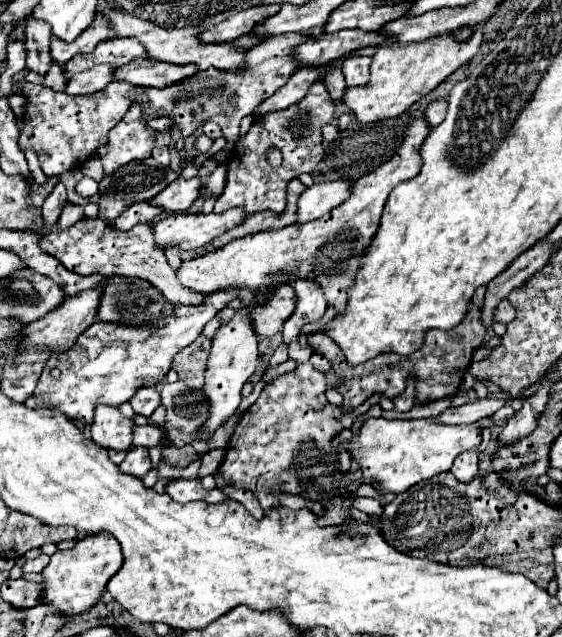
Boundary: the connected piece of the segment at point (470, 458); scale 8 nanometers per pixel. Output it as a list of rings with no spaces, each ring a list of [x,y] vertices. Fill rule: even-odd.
[[[468,450],[466,454],[460,454],[454,460],[454,466],[450,470],[458,482],[472,482],[478,476],[478,452]]]

